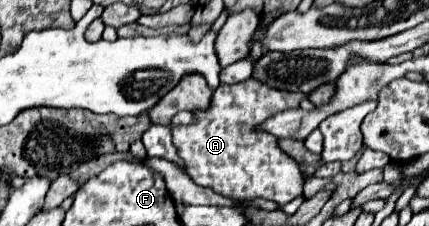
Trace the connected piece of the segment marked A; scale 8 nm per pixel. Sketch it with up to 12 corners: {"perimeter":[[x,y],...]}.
{"perimeter":[[220,85],[172,127],[186,173],[234,201],[286,205],[298,163],[260,125],[306,93]]}

